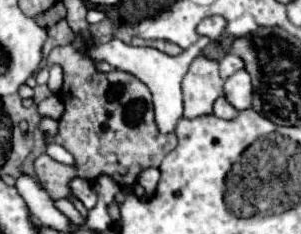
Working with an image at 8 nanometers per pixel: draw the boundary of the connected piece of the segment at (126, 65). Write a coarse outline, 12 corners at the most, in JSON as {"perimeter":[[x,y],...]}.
{"perimeter":[[201,37],[179,56],[101,40],[85,52],[131,72],[153,94],[163,134],[183,116],[181,80],[201,50]]}

